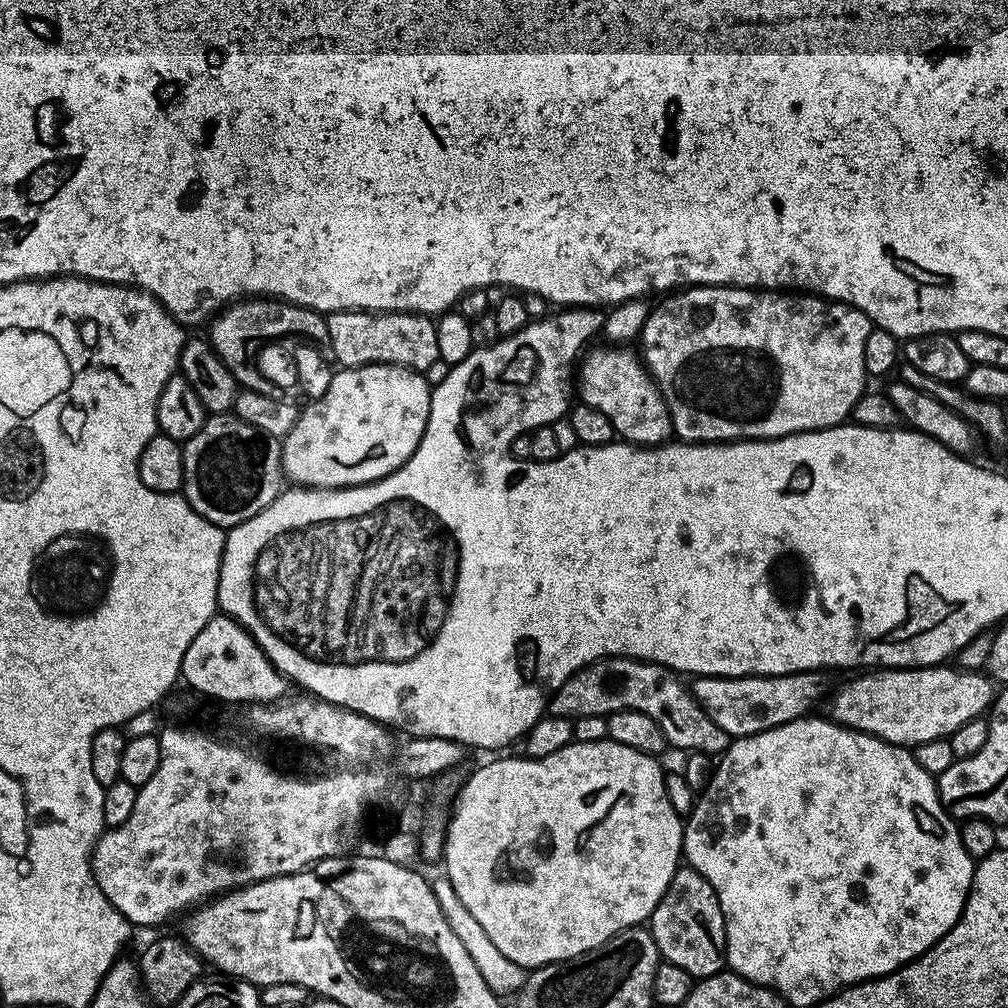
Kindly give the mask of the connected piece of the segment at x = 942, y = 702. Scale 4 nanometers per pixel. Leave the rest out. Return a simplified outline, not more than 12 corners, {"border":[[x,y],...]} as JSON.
{"border":[[984,672],[856,674],[827,715],[891,744],[947,738],[994,703]]}

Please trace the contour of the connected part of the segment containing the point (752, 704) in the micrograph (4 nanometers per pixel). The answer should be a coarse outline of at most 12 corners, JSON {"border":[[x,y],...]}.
{"border":[[827,671],[701,676],[690,691],[730,738],[801,719]]}

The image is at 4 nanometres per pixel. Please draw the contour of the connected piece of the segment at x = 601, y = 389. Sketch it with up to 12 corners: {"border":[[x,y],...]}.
{"border":[[628,346],[596,348],[578,364],[583,403],[617,437],[673,439],[656,381]]}

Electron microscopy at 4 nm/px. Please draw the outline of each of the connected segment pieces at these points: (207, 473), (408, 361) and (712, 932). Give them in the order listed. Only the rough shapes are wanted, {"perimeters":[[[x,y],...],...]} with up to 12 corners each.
{"perimeters":[[[232,412],[183,441],[182,495],[222,529],[282,491],[281,441]],[[330,312],[340,368],[441,363],[433,317]],[[677,867],[650,917],[661,957],[693,978],[725,971],[716,892]]]}

